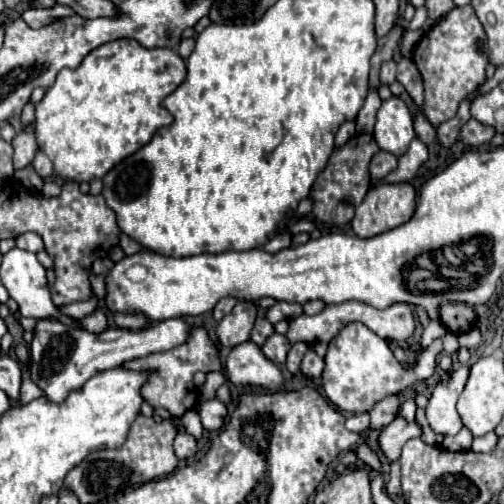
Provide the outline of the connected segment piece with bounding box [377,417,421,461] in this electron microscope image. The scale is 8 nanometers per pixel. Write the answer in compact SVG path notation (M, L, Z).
M395 417L385 429L381 429L377 443L379 443L379 449L383 451L383 455L389 461L397 461L401 457L403 445L409 439L419 437L419 435L421 435L421 429L419 429L417 423L407 423L405 419Z

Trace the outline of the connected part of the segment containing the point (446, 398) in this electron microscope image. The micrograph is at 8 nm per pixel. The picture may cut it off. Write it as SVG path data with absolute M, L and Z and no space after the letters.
M461 365L455 369L449 379L443 379L437 383L429 403L427 403L427 421L435 433L441 435L455 435L463 421L457 413L457 397L463 391L469 377L469 367Z

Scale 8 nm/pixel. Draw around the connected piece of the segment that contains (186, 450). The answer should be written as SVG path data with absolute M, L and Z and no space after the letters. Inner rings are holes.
M179 431L179 433L177 433L173 445L175 445L175 453L177 453L179 459L189 459L189 457L193 457L195 451L197 451L197 441L195 441L195 437L189 435L189 433L185 433L185 431Z

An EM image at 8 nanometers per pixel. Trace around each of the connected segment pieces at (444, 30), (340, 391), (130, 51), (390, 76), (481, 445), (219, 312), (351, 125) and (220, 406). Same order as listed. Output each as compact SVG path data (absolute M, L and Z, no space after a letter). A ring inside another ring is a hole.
M471 5L451 9L423 39L417 43L413 61L423 77L425 85L425 105L423 113L437 127L457 113L457 107L473 91L485 83L487 55L483 47L487 45L485 31Z
M353 321L329 343L321 381L327 399L335 407L339 407L341 411L363 413L369 411L383 397L391 393L401 393L403 389L413 385L417 377L415 373L409 373L399 365L385 339L377 337L367 325Z
M135 39L109 41L93 49L77 69L61 69L53 87L49 87L45 97L35 105L37 141L41 141L41 151L51 159L53 173L77 183L101 179L121 159L147 145L157 129L173 121L173 115L169 115L161 103L183 83L185 75L185 61L175 51L145 49Z
M393 59L391 61L385 61L381 65L381 83L391 85L395 81L395 67L397 67L397 63Z
M487 433L485 437L475 437L471 449L473 449L473 451L483 451L483 453L485 453L485 451L491 451L491 449L497 445L497 439L499 439L499 437L497 437L495 433Z
M225 297L225 299L221 299L221 301L215 305L215 309L213 309L215 321L221 321L221 319L235 307L235 303L237 303L235 297Z
M356 120L343 123L335 134L335 149L343 146L351 137L356 134Z
M209 399L209 401L199 403L199 415L201 415L203 427L207 431L215 431L215 429L223 427L225 415L227 415L227 407L219 399Z

